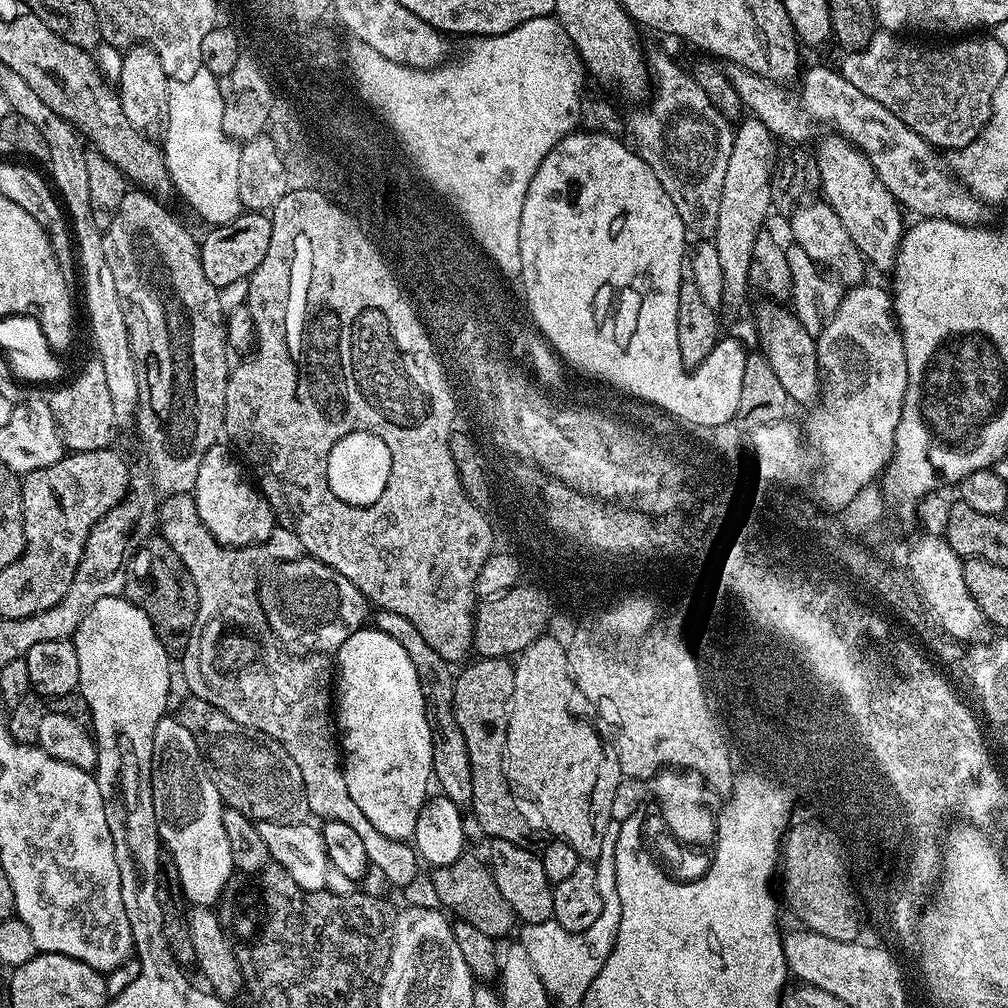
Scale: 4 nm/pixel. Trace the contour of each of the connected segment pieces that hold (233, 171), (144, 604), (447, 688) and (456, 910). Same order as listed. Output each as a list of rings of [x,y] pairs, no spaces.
[[[201,71],[194,78],[171,81],[169,125],[162,137],[162,151],[175,193],[194,208],[208,226],[225,224],[239,216],[238,194],[240,149],[222,126],[225,93],[214,74]]]
[[[150,538],[132,556],[128,563],[128,581],[124,595],[134,606],[138,606],[150,618],[160,640],[169,653],[183,653],[188,646],[188,635],[198,617],[198,590],[190,571],[182,564],[167,542],[161,538]]]
[[[383,610],[375,613],[375,627],[406,648],[410,659],[417,668],[421,680],[422,694],[425,698],[425,712],[428,715],[429,726],[432,728],[433,766],[435,783],[439,784],[441,793],[461,808],[467,807],[473,798],[473,774],[470,770],[470,754],[466,754],[466,738],[462,738],[462,730],[456,727],[456,719],[452,713],[454,698],[454,672],[448,661],[443,660],[438,650],[433,650],[426,643],[426,638],[414,630],[410,621],[396,612]]]
[[[471,854],[459,856],[457,860],[450,862],[450,866],[435,869],[430,879],[434,890],[438,890],[441,905],[456,920],[470,922],[470,926],[475,926],[477,930],[482,930],[482,934],[493,938],[501,938],[500,936],[506,935],[512,927],[517,927],[518,921],[514,910],[510,902],[502,898],[502,890],[498,890],[494,882],[491,867],[485,861],[483,864],[478,857]]]

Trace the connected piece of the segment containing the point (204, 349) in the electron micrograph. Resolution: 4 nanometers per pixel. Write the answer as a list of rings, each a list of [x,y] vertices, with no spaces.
[[[130,190],[122,198],[118,210],[112,213],[110,226],[103,229],[104,249],[106,250],[106,266],[110,266],[110,274],[114,274],[114,286],[118,289],[118,298],[122,302],[122,314],[126,318],[126,330],[130,334],[130,350],[136,359],[136,367],[140,374],[140,402],[136,409],[134,425],[140,435],[140,444],[144,447],[144,456],[148,459],[148,476],[152,479],[152,488],[161,492],[161,497],[188,494],[196,487],[198,466],[202,466],[202,458],[210,446],[221,439],[224,431],[224,411],[226,410],[226,386],[228,385],[228,332],[224,329],[226,315],[218,304],[217,288],[206,278],[200,261],[200,245],[197,237],[192,237],[162,205],[157,197],[148,190]]]

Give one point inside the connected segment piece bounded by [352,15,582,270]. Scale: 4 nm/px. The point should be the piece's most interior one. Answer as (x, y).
(480, 129)

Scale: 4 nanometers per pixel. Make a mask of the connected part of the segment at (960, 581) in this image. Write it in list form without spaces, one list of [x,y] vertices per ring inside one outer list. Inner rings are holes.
[[[920,534],[917,540],[911,541],[912,545],[912,568],[915,568],[916,578],[920,580],[921,588],[924,590],[926,603],[931,607],[931,612],[938,618],[939,625],[947,634],[954,637],[956,641],[976,642],[981,639],[980,636],[986,629],[986,621],[982,610],[978,610],[978,604],[974,602],[974,598],[970,598],[970,590],[966,587],[966,574],[964,573],[964,560],[953,550],[943,536],[929,536]]]

